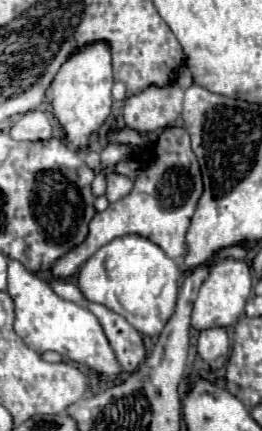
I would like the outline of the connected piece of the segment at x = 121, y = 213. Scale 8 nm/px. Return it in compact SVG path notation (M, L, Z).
M183 127L165 129L157 137L155 153L157 153L155 163L149 169L139 173L131 193L125 195L123 199L111 203L105 211L97 213L89 223L89 233L87 233L85 241L81 245L73 247L69 253L65 253L63 257L59 257L53 263L53 267L51 267L53 277L57 277L57 279L73 277L79 271L81 263L85 263L99 247L103 247L103 245L111 243L115 237L123 237L127 233L141 235L141 237L153 241L171 259L179 259L185 255L185 233L189 229L197 201L203 193L201 169L199 169L195 153L191 151L189 135Z

